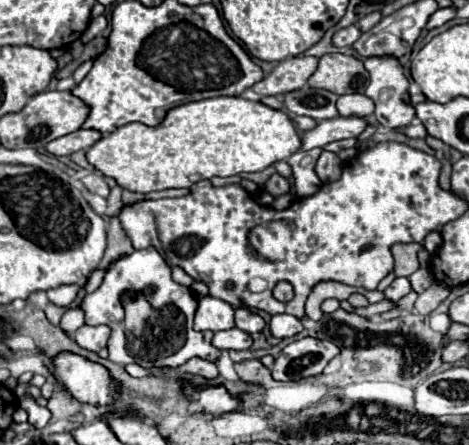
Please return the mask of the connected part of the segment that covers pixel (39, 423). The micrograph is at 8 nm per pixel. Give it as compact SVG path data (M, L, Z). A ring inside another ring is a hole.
M26 396L22 398L20 402L20 408L24 408L28 412L28 422L34 426L34 428L44 428L46 422L50 420L50 410L48 408L42 408L36 404L36 400L32 396Z

